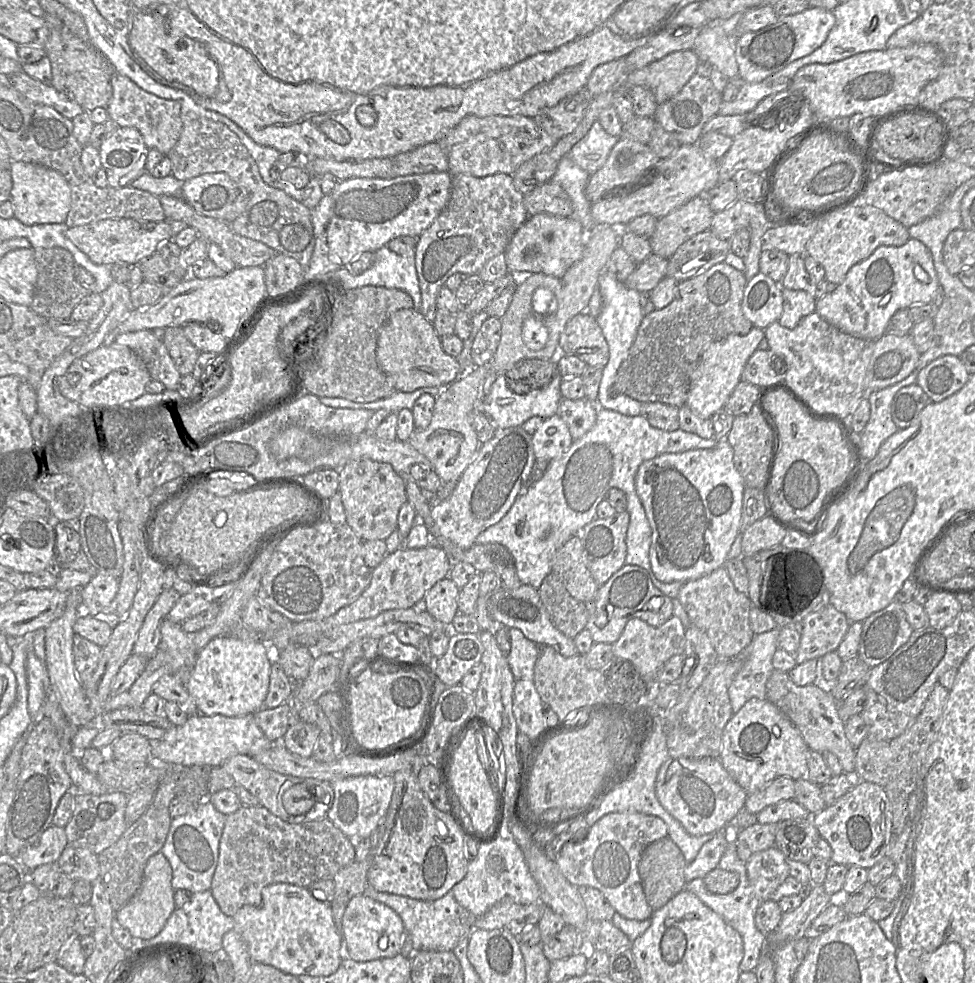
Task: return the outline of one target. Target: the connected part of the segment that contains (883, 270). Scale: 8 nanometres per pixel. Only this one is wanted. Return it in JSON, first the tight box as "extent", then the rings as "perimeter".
{"extent":[816,238,940,340],"perimeter":[[[909,238],[901,246],[879,246],[865,260],[853,265],[844,280],[831,293],[816,300],[816,312],[840,330],[864,339],[876,340],[887,332],[887,325],[896,311],[932,301],[940,288],[929,249],[919,240]]]}

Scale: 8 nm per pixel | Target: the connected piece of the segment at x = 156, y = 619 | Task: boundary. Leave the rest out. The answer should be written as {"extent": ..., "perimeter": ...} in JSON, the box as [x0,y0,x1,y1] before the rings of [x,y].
{"extent":[133,588,181,658],"perimeter":[[[165,588],[146,615],[136,638],[133,653],[151,658],[160,649],[161,625],[181,595],[172,588]]]}

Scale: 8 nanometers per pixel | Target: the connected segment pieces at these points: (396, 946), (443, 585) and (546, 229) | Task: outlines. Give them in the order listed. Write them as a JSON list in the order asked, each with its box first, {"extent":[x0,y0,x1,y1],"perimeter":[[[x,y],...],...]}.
[{"extent":[341,894,405,962],"perimeter":[[[364,894],[355,896],[347,904],[341,924],[347,955],[353,961],[367,962],[400,954],[405,930],[401,918],[388,906]]]},{"extent":[424,576,460,626],"perimeter":[[[449,576],[437,581],[424,597],[427,612],[446,626],[451,626],[459,612],[459,591],[460,589]]]},{"extent":[505,213,586,277],"perimeter":[[[546,213],[529,216],[506,247],[505,257],[509,272],[517,277],[535,273],[562,276],[582,257],[585,238],[586,231],[574,217],[557,217]]]}]

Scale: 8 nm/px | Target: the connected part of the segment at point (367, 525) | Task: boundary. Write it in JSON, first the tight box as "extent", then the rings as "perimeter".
{"extent":[339,458,407,540],"perimeter":[[[369,458],[352,459],[339,469],[339,487],[344,506],[346,523],[362,540],[385,540],[398,528],[398,514],[402,504],[407,502],[405,482],[389,463]]]}

